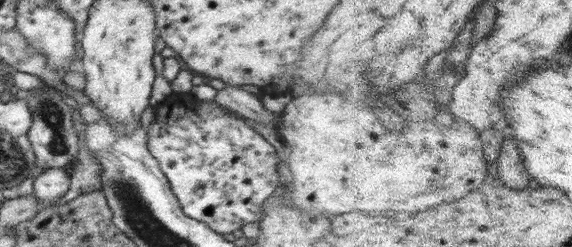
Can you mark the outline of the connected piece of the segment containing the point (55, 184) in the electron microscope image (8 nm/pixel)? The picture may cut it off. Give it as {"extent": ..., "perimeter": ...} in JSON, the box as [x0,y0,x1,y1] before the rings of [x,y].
{"extent":[33,168,70,205],"perimeter":[[[64,168],[44,169],[37,174],[33,187],[38,200],[53,205],[70,188],[70,176]]]}

